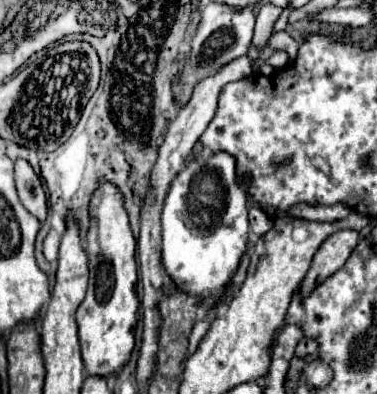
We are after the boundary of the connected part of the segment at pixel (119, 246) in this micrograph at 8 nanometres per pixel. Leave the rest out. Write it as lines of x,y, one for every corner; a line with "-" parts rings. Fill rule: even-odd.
100,181
90,197
88,215
90,225
84,251
88,255
90,283
86,299
76,311
76,321
86,371
90,375
110,375
120,365
128,363
134,349
136,311
140,307
136,295
136,239
130,229
124,195
114,183

